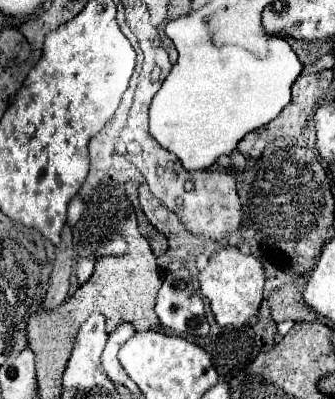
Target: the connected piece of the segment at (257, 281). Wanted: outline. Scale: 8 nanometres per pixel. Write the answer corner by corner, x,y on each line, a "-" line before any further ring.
223,247
209,259
207,267
199,271
201,293
209,299
217,323
223,327
241,327
259,311
263,301
263,283
265,271
261,269
261,261
257,261
253,255
243,255
237,247

